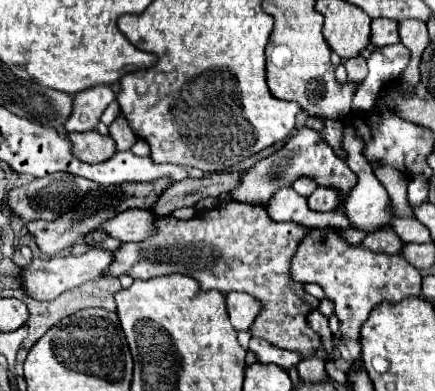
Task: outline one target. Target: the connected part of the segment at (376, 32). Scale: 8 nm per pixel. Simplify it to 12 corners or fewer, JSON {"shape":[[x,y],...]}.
{"shape":[[372,20],[372,44],[382,48],[400,42],[398,22]]}

